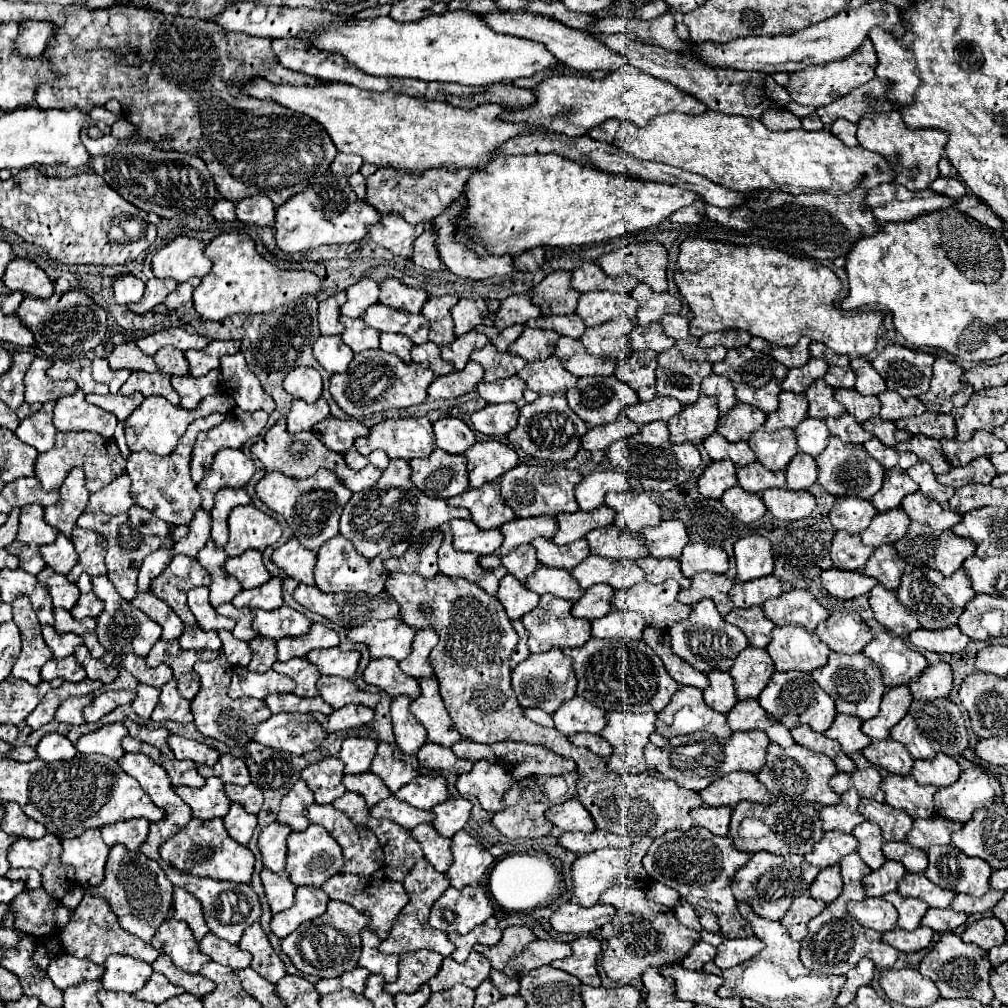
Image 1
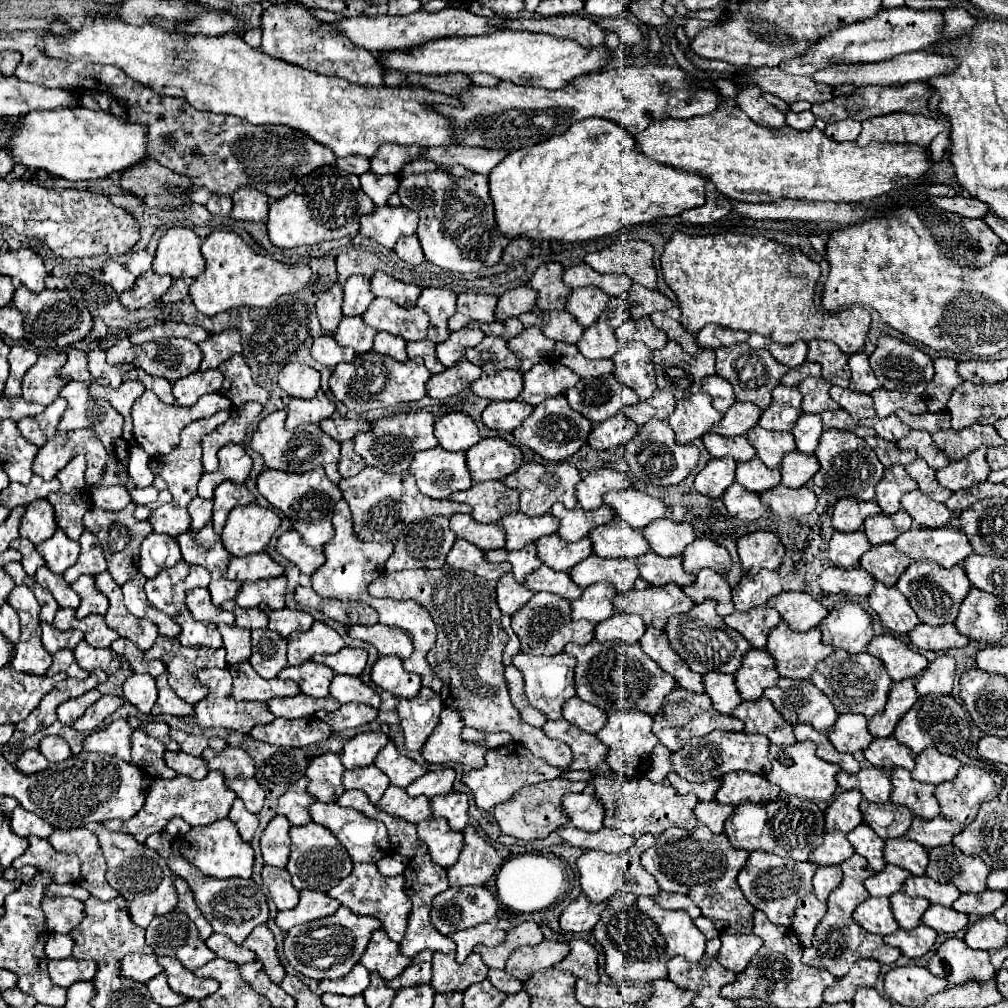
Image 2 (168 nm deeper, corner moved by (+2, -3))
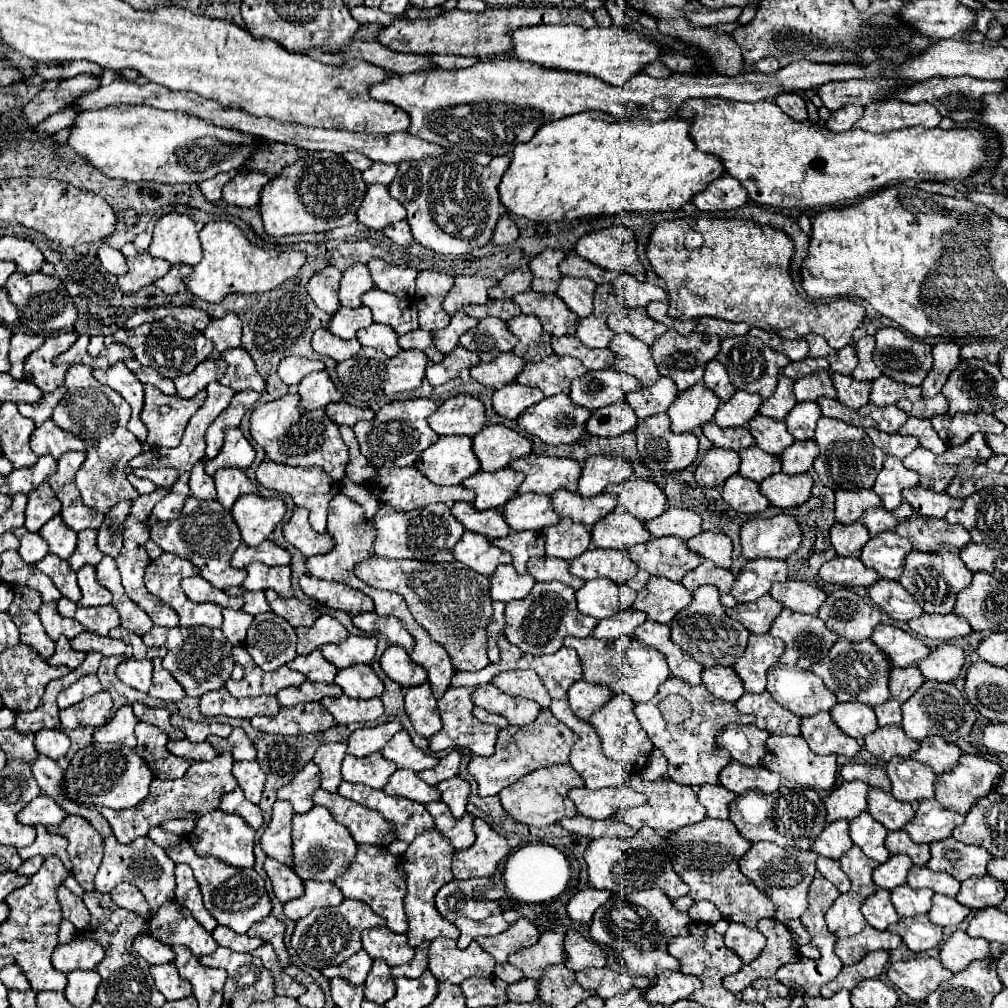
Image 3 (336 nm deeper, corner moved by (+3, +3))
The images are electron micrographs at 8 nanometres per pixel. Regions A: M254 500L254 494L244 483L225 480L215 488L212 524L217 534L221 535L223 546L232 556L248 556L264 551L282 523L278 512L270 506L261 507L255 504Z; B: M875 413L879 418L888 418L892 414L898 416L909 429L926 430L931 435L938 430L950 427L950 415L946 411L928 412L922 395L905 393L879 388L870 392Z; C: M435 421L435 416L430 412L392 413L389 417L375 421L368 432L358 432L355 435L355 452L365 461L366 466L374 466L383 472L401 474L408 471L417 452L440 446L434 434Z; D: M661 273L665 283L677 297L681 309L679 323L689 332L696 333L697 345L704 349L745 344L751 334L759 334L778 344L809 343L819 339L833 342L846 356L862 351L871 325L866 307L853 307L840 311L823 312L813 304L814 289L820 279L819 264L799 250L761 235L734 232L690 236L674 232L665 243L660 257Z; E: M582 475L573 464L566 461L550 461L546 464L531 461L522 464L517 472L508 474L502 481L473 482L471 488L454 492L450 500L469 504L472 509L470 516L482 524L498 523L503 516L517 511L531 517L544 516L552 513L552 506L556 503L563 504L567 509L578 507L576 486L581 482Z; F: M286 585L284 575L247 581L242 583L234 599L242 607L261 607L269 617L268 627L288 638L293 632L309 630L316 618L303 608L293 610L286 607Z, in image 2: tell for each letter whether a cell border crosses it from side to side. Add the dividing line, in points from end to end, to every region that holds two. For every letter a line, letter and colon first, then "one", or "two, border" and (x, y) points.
A: two, border (253, 502), (235, 506), (227, 515), (224, 526), (220, 531), (221, 534)
B: two, border (927, 412), (910, 413), (900, 409), (894, 413)
C: one
D: two, border (696, 333), (707, 323), (711, 322), (731, 329), (743, 329), (750, 334)
E: two, border (502, 480), (506, 486), (514, 487), (518, 491), (518, 506), (520, 510)
F: two, border (260, 606), (265, 604), (270, 609), (285, 607)

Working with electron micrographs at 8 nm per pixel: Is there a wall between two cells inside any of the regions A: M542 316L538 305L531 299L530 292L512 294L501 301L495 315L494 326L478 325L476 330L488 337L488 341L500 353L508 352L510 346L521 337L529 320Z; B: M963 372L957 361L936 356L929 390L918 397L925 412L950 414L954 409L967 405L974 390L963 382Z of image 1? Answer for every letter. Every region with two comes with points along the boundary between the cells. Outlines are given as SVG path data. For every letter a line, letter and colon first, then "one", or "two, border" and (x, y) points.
A: two, border (493, 326), (504, 328), (517, 323), (523, 326)
B: one

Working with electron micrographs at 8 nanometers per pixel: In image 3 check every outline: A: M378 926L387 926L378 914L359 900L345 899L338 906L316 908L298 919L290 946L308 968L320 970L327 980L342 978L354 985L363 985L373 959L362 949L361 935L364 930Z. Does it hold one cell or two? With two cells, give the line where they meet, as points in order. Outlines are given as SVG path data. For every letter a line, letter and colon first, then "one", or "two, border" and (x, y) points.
A: two, border (361, 949), (341, 964), (327, 965), (320, 970)

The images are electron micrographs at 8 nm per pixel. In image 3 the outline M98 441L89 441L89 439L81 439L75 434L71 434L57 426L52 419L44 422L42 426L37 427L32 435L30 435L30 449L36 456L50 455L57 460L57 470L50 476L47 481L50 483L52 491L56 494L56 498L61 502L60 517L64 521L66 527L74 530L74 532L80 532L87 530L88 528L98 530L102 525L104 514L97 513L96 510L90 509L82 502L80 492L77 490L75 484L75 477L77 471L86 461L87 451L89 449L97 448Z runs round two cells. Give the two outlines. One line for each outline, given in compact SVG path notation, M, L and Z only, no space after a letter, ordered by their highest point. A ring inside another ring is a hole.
M52 419L37 427L30 435L30 449L36 456L50 455L55 460L69 451L84 451L97 448L98 441L81 439L57 426Z
M69 451L57 460L57 470L47 481L56 498L61 502L60 517L66 527L80 532L88 528L98 530L102 525L104 514L97 513L82 502L80 492L75 484L77 471L86 461L84 451Z

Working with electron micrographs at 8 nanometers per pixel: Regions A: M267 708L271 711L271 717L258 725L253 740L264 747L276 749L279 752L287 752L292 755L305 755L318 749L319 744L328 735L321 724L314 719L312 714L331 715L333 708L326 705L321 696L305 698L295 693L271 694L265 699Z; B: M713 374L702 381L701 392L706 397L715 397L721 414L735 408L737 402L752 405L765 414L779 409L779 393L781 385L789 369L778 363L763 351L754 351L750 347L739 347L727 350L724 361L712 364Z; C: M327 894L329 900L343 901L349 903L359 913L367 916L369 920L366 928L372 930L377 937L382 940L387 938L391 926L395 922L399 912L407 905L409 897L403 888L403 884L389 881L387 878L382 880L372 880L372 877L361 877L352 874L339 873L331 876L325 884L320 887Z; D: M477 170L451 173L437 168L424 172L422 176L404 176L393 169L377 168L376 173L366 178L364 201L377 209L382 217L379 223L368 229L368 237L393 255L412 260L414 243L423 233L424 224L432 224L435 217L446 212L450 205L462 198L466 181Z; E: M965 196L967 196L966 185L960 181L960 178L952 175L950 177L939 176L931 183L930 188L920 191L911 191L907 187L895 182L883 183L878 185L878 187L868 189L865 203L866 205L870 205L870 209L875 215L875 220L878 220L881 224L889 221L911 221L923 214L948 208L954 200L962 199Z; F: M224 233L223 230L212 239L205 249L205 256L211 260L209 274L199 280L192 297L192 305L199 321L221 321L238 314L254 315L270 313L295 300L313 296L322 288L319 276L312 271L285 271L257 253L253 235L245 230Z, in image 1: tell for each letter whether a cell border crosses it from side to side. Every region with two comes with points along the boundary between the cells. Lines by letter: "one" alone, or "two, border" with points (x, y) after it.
A: two, border (272, 714), (286, 712), (307, 712), (311, 714)
B: two, border (713, 374), (724, 376), (731, 383), (738, 401)
C: one
D: two, border (382, 215), (395, 213), (412, 224), (423, 224)
E: two, border (929, 188), (942, 194), (954, 199)
F: one

